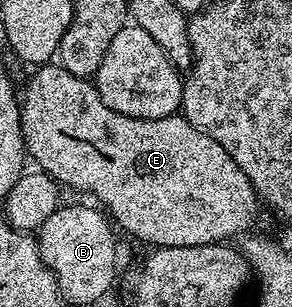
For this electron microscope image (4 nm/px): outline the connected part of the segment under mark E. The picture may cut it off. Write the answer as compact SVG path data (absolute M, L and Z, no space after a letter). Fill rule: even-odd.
M47 63L41 67L35 68L30 77L30 82L26 85L26 102L21 102L20 112L22 115L22 138L26 144L26 152L29 160L35 161L37 168L49 177L53 177L59 186L70 189L79 189L82 193L91 193L95 197L93 200L112 218L113 224L119 230L131 233L138 241L143 241L146 247L200 247L201 245L216 245L225 242L226 237L234 237L237 233L246 235L251 232L250 229L258 221L258 205L260 198L258 193L252 187L248 175L236 167L232 155L216 143L216 139L209 137L204 131L197 129L194 124L187 121L181 115L171 115L164 118L134 118L132 115L121 114L120 111L114 111L104 103L98 94L95 86L87 78L77 77L67 71L63 65L57 63Z

